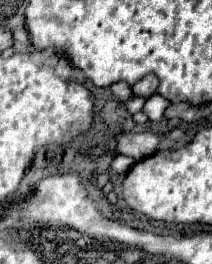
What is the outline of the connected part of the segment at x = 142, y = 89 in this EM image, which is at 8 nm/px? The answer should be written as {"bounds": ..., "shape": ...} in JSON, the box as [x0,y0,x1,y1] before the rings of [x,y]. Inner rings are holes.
{"bounds":[132,75,158,99],"shape":[[[146,75],[144,79],[140,79],[140,81],[132,87],[132,91],[134,91],[134,95],[148,99],[148,97],[152,97],[152,95],[158,91],[158,79],[156,79],[154,75]]]}

